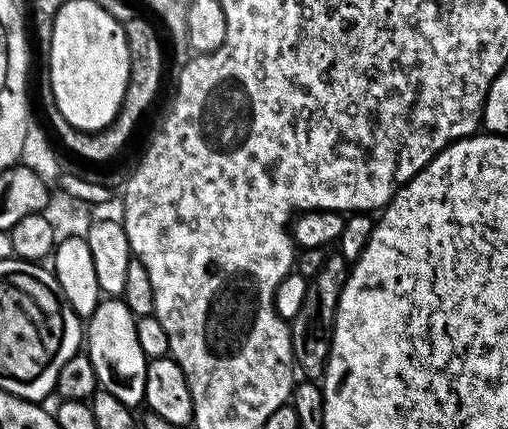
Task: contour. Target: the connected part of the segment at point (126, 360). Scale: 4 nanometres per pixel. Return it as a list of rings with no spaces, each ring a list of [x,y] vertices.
[[[113,303],[109,309],[99,307],[88,318],[90,324],[95,323],[95,333],[91,329],[84,330],[84,338],[89,340],[95,335],[95,351],[90,354],[91,367],[95,367],[97,384],[102,390],[109,392],[128,407],[141,405],[145,400],[145,388],[147,387],[147,367],[149,361],[145,356],[143,347],[139,347],[139,335],[137,334],[137,318],[131,310],[122,304]]]

